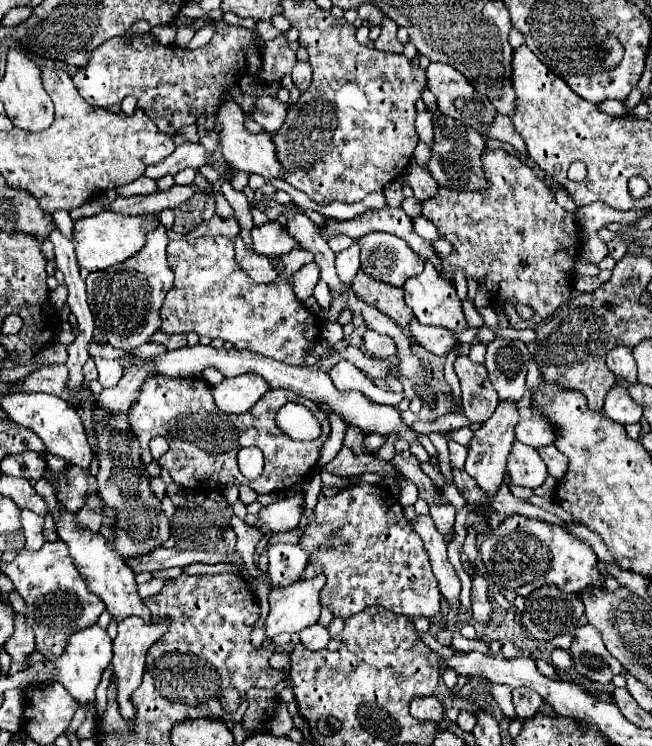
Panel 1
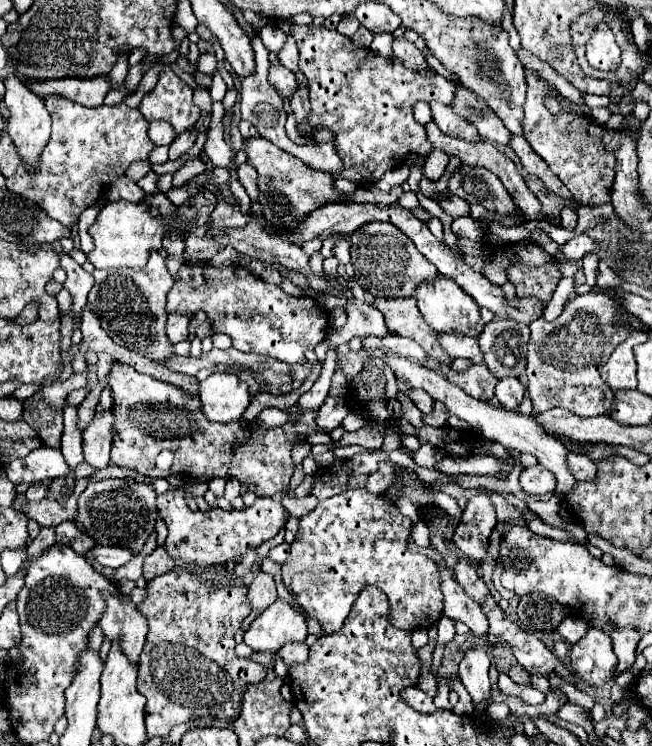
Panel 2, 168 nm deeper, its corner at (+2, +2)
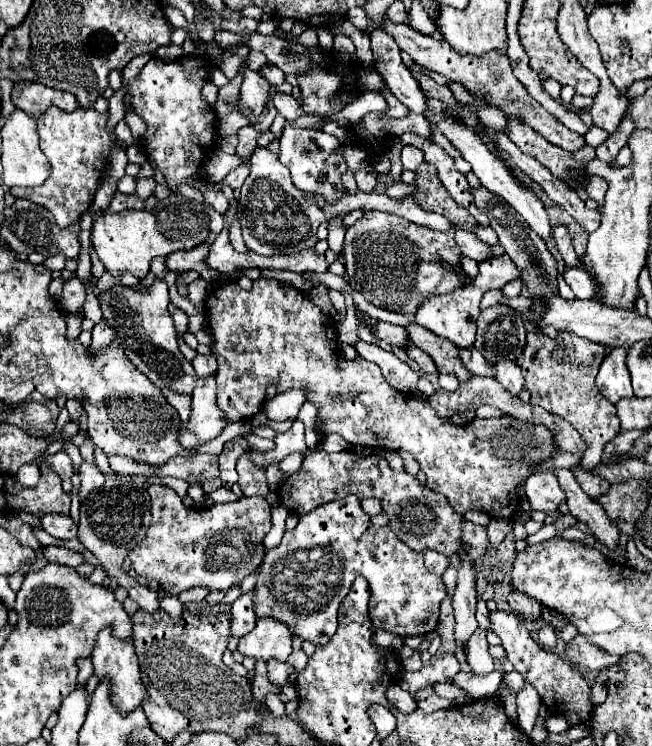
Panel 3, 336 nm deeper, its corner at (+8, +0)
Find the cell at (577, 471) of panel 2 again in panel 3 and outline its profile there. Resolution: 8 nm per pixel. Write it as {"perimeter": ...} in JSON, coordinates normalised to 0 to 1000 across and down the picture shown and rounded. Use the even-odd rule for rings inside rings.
{"perimeter":[[[890,623],[880,626],[880,639],[883,639],[883,645],[890,647],[893,658],[896,658],[902,666],[908,666],[908,669],[926,664],[926,658],[933,658],[933,650],[936,650],[933,645],[926,645],[926,642],[917,639],[917,637],[902,634],[902,631],[893,629]]]}

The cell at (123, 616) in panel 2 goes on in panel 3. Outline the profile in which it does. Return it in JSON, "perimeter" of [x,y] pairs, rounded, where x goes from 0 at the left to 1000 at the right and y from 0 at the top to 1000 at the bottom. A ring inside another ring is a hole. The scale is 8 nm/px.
{"perimeter":[[[160,840],[150,849],[147,857],[147,870],[141,875],[141,889],[144,889],[144,902],[150,910],[169,908],[172,916],[172,940],[184,950],[184,956],[196,956],[206,948],[218,945],[224,934],[224,924],[215,913],[215,897],[212,897],[212,881],[206,875],[206,865],[199,857],[181,857],[172,851],[172,840]]]}

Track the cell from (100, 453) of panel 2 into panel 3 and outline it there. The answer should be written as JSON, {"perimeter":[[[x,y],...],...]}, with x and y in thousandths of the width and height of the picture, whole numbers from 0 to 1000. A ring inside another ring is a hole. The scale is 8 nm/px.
{"perimeter":[[[126,618],[123,623],[123,672],[129,672],[141,655],[156,653],[156,647],[160,647],[160,637],[153,634],[153,629],[138,618]]]}

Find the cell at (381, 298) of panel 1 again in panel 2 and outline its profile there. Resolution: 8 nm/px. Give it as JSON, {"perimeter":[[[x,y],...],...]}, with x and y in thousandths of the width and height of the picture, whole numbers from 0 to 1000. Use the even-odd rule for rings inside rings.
{"perimeter":[[[629,398],[629,401],[574,401],[574,412],[580,412],[586,417],[592,436],[601,446],[641,457],[650,465],[650,471],[660,479],[666,479],[669,484],[675,484],[678,489],[693,487],[690,476],[684,476],[684,471],[678,471],[678,465],[672,460],[672,446],[647,428],[635,398]]]}

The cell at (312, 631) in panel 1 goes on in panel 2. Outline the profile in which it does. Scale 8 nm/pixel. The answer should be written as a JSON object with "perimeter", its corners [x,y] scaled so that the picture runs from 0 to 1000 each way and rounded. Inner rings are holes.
{"perimeter":[[[442,862],[426,875],[429,875],[429,883],[439,889],[439,894],[448,894],[451,889],[469,889],[472,883],[469,862]]]}

